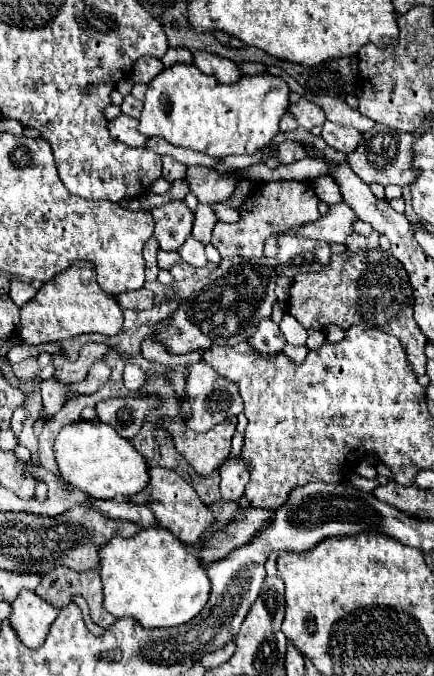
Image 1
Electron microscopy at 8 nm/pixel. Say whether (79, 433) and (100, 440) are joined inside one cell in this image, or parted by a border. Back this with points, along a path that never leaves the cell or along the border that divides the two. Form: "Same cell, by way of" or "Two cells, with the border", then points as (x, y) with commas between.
Same cell, by way of (102, 444)

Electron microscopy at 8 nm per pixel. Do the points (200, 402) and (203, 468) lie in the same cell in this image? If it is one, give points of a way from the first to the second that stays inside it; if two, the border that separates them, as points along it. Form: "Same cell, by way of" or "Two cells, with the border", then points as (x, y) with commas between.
Two cells, with the border (179, 415), (183, 418), (186, 428), (192, 429), (197, 433), (209, 432), (227, 419), (237, 417)

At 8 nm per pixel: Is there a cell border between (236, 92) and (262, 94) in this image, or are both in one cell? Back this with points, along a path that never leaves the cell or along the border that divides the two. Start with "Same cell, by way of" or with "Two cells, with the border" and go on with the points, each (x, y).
Same cell, by way of (249, 91)

